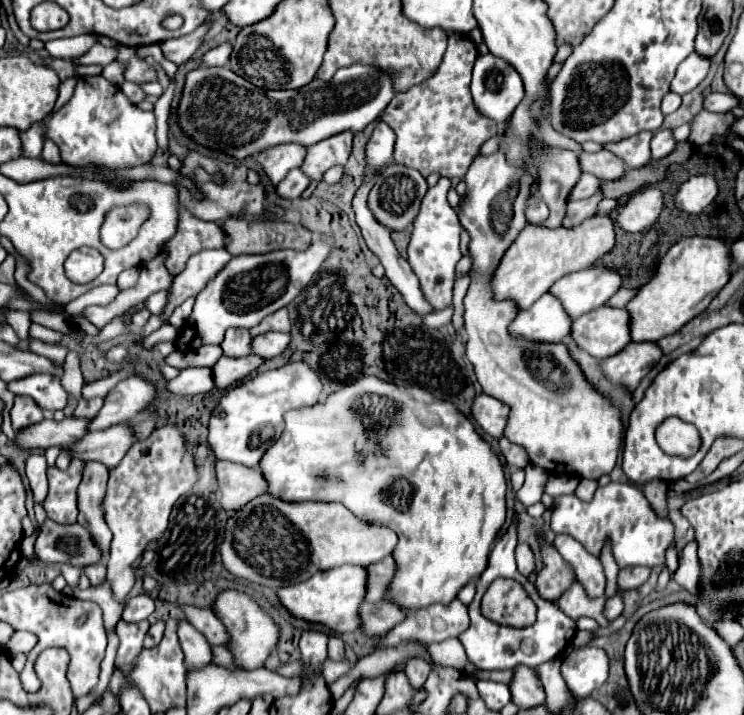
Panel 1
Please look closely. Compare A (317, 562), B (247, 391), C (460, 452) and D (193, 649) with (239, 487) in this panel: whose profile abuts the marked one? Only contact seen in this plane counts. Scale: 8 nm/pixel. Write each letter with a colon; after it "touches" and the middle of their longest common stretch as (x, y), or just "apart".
A: touches (249, 501)
B: touches (238, 463)
C: touches (264, 478)
D: apart

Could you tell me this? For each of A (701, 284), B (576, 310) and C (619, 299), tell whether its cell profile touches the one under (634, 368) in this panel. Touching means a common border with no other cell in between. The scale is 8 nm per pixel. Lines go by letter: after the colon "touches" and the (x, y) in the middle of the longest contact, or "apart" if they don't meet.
A: touches (645, 341)
B: apart
C: apart

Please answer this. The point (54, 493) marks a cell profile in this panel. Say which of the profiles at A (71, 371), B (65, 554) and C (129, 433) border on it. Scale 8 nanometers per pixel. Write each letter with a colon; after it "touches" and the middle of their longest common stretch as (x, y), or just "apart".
A: apart
B: touches (64, 523)
C: touches (80, 458)

